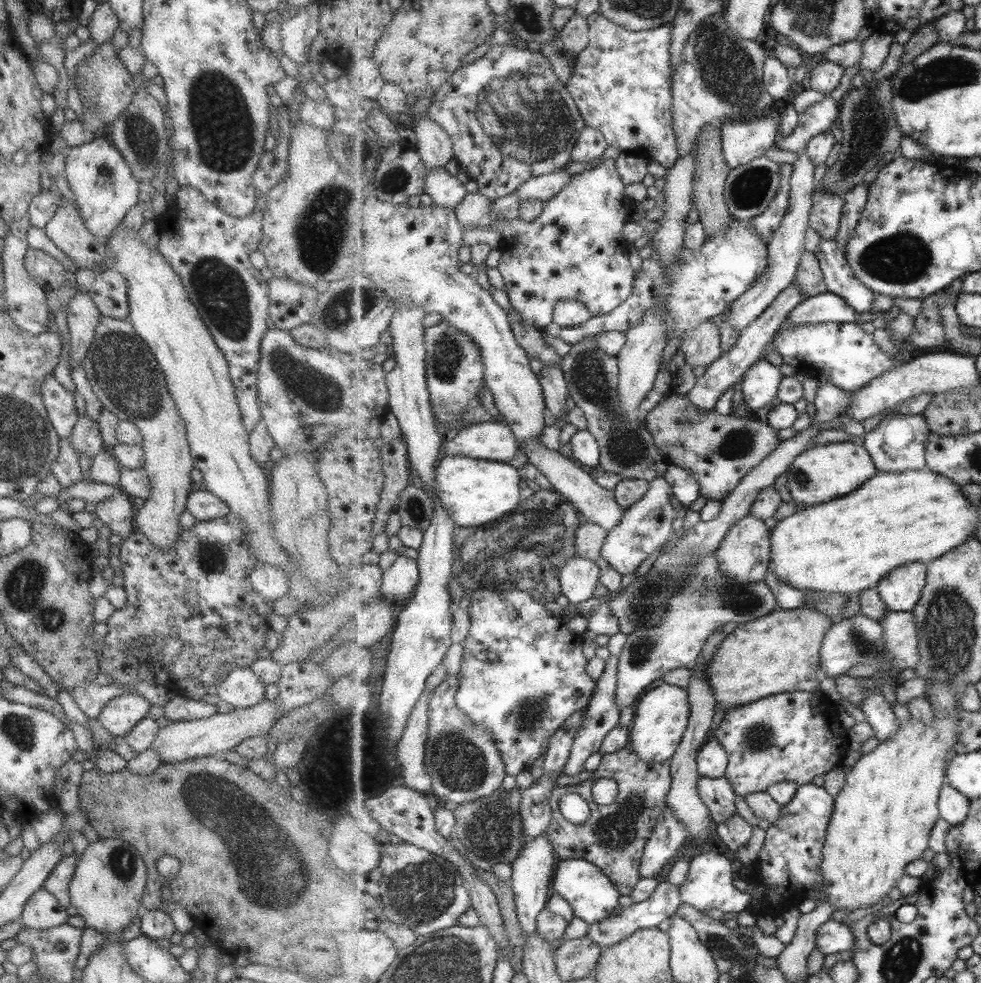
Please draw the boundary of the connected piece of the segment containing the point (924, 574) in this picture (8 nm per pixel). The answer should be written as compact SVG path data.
M911 562L896 568L878 583L878 592L889 611L913 612L928 581L928 564Z

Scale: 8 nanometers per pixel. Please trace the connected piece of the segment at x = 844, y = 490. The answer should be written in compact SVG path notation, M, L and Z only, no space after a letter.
M853 440L811 447L793 462L787 472L787 489L792 499L806 506L832 502L860 490L865 482L879 474L872 454L863 443Z

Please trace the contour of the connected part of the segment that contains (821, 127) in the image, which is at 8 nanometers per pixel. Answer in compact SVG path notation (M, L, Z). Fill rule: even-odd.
M825 96L823 101L819 101L801 113L799 122L793 132L777 139L775 146L779 149L801 153L808 147L812 138L827 133L833 125L838 125L840 119L841 102L833 100L831 96Z

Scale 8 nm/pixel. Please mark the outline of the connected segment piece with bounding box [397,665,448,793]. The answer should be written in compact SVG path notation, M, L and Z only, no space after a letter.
M439 665L437 670L428 680L429 686L425 688L424 694L417 702L407 728L399 741L397 758L401 764L401 778L399 782L406 787L418 790L419 792L433 791L433 778L429 776L425 768L425 752L427 739L429 739L429 698L431 693L448 677L447 666Z

